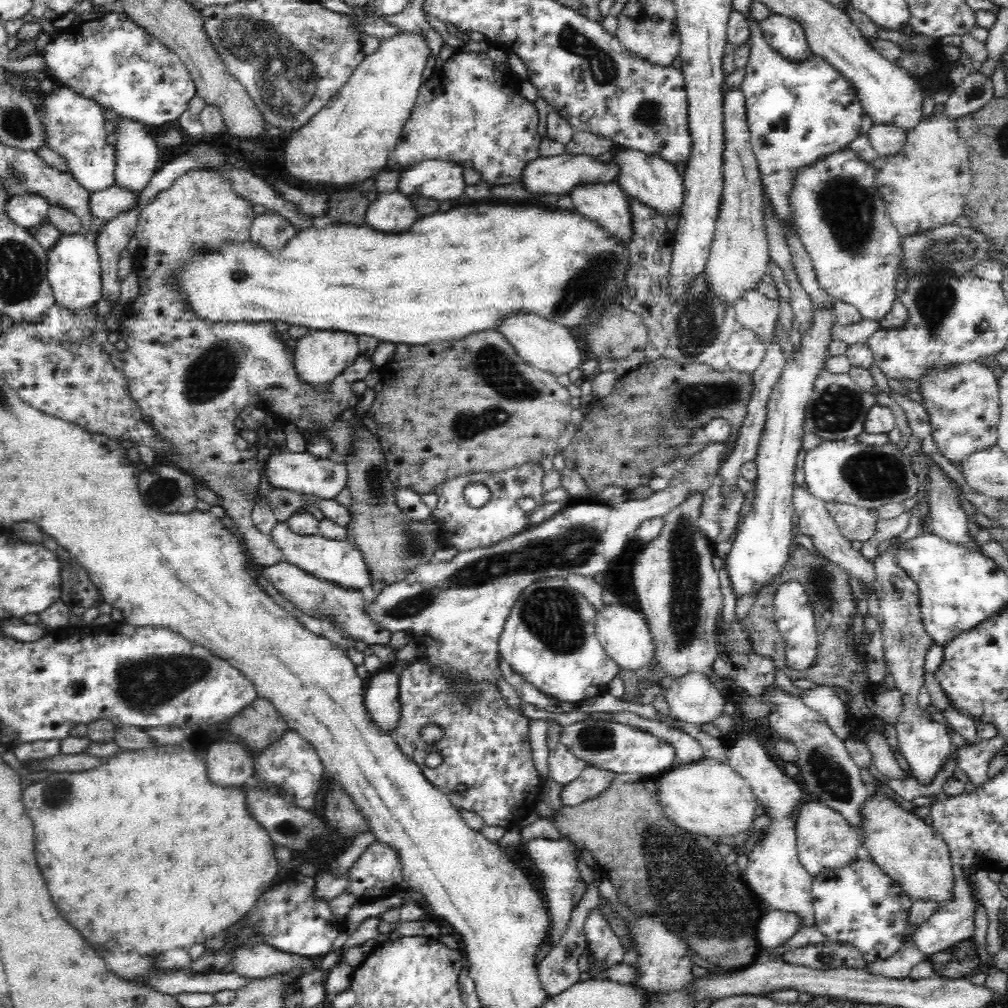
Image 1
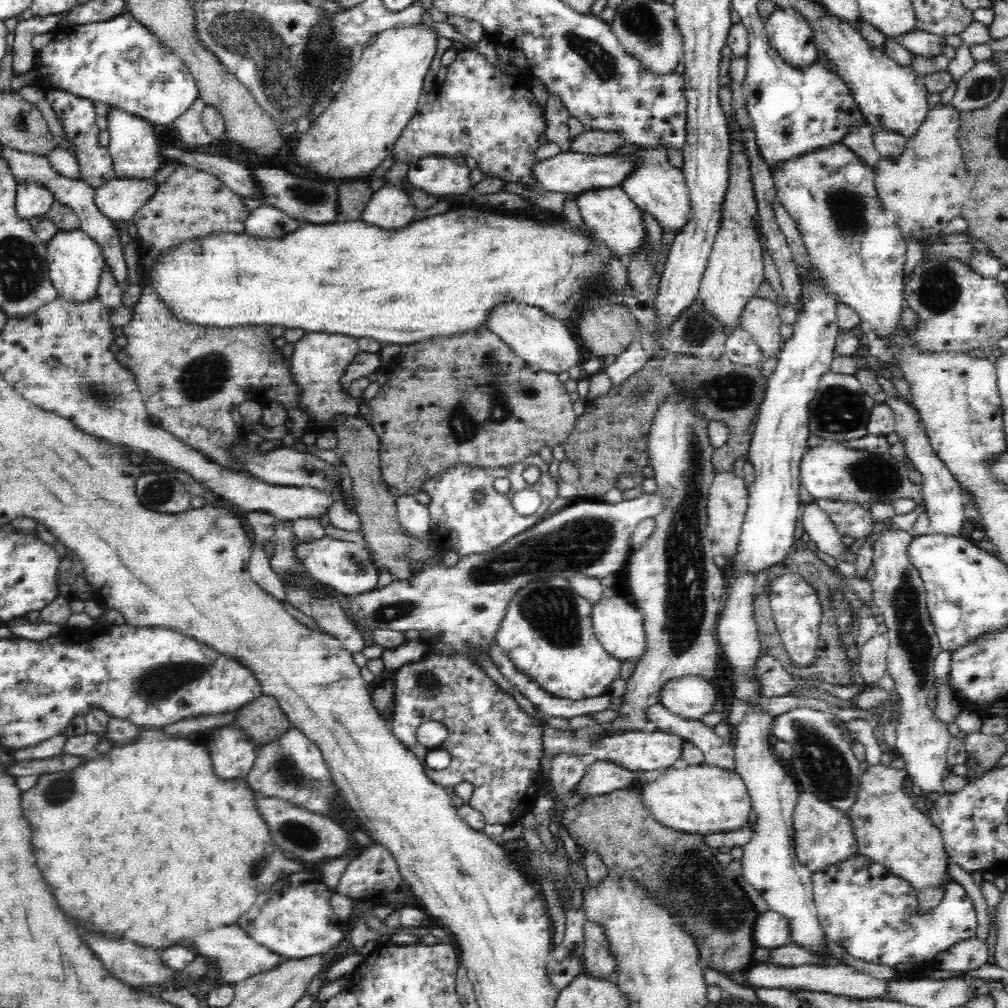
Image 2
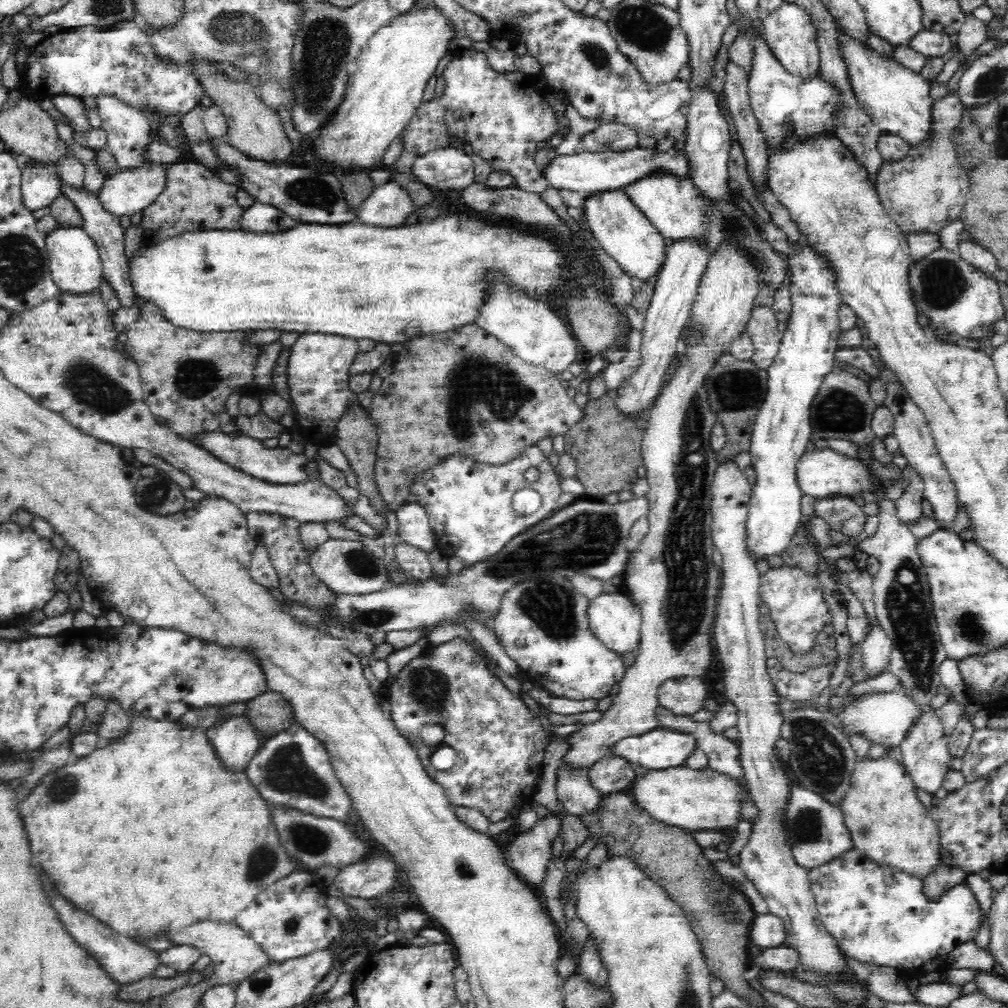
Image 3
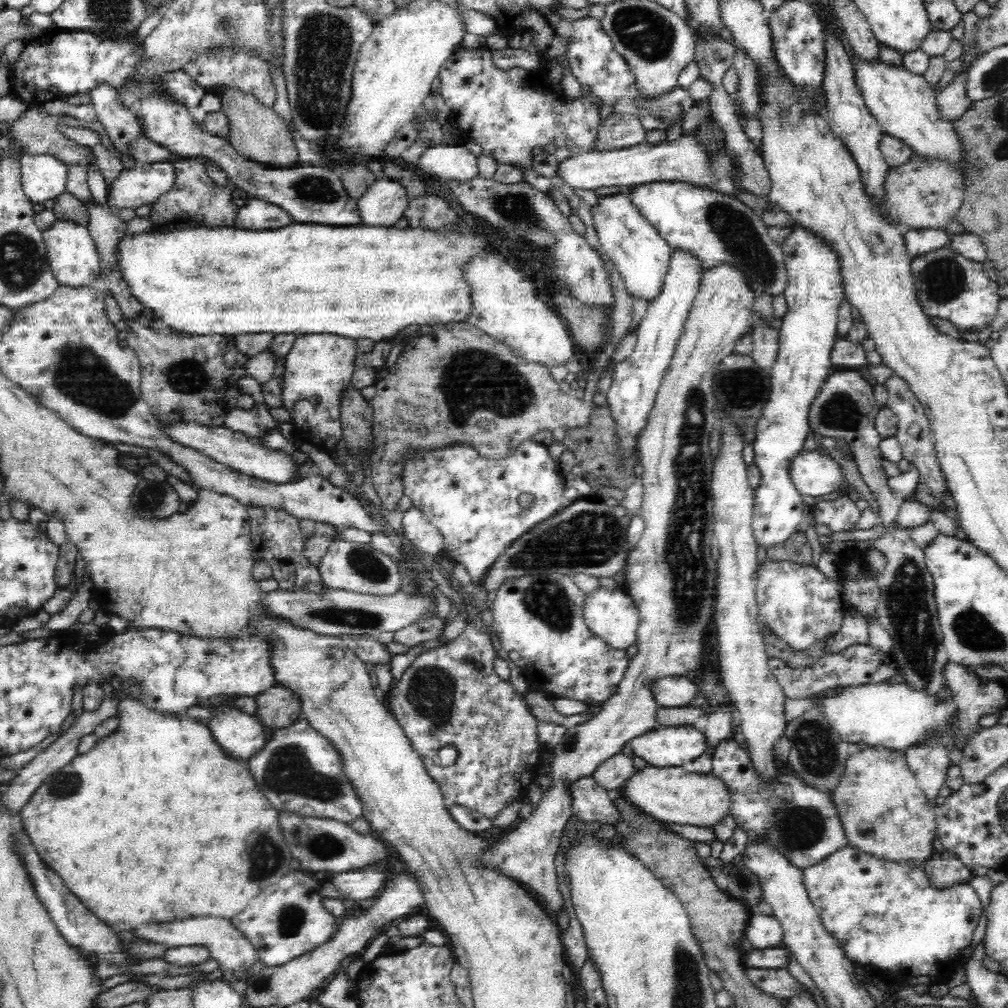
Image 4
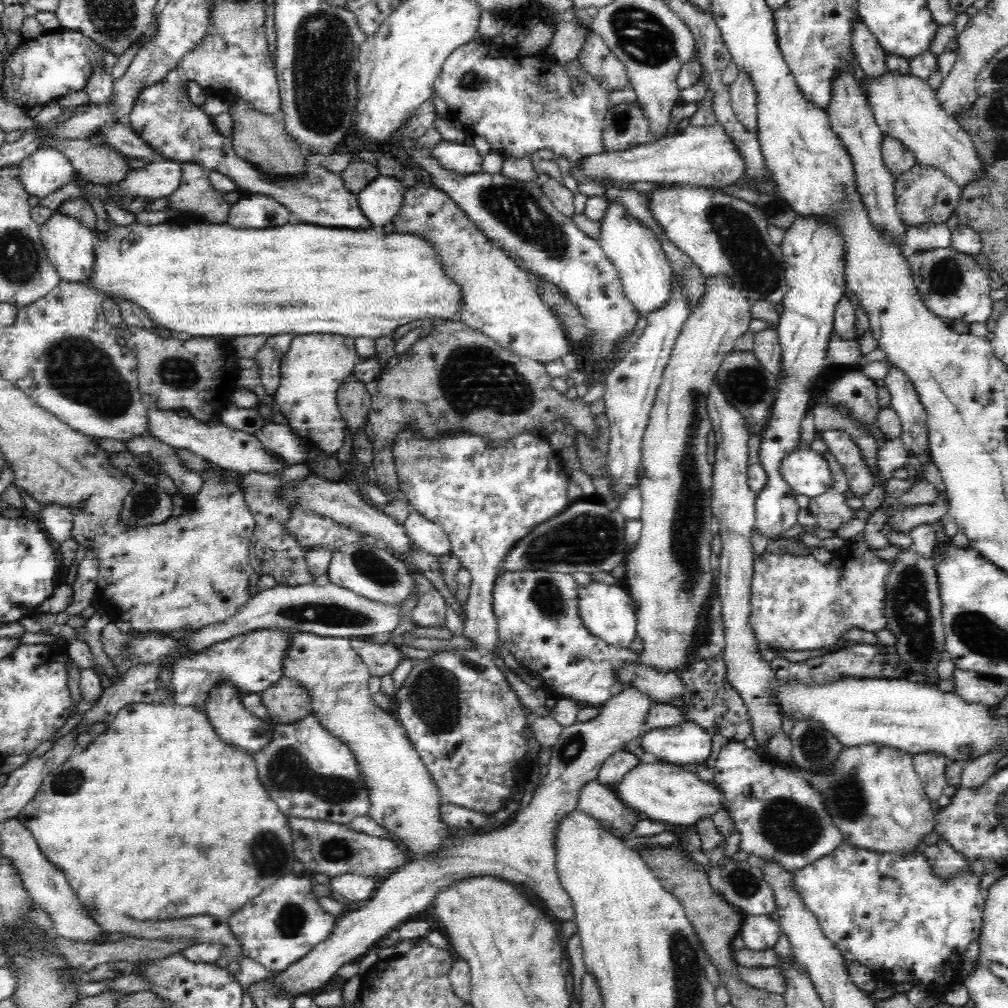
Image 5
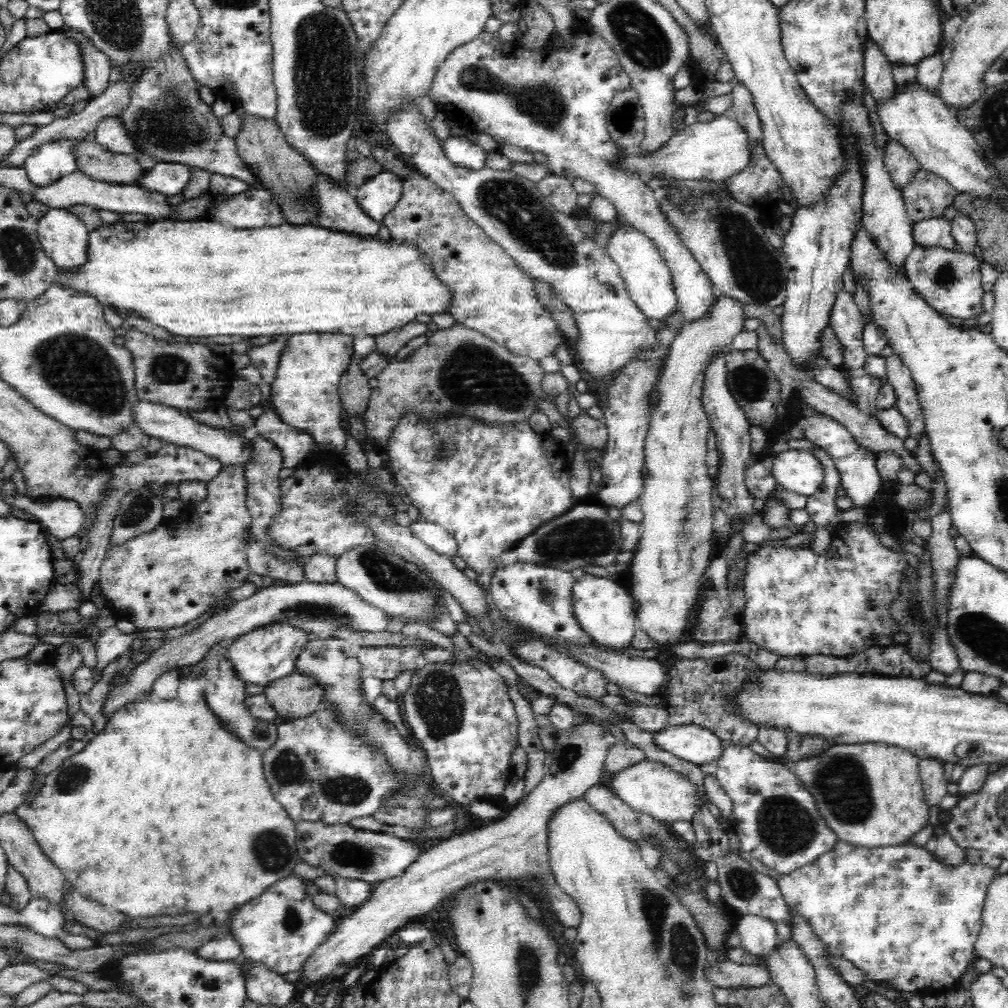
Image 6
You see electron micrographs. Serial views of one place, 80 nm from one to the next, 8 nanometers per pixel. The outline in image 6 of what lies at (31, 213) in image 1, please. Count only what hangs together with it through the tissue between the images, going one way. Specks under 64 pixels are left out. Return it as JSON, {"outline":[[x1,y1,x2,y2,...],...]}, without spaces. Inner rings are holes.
{"outline":[[59,140,40,145,24,161,23,167,34,187,45,187,58,182,76,170,72,153,73,140]]}

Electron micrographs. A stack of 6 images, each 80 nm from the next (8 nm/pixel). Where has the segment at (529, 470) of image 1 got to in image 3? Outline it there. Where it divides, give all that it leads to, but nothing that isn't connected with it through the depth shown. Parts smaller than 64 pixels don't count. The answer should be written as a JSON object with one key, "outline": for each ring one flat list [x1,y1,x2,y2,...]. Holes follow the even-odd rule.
{"outline":[[531,446,520,452,508,464,480,464,479,461,464,457,462,453,440,460,440,464,428,469,424,476,412,482,411,494,418,496,417,503,425,508,434,531,437,547,448,559,458,556,464,564,475,564,500,552,510,540,528,528,546,520,555,512,558,496,562,494,562,481,556,469,550,466,548,458,540,448],[534,467,540,470,537,482,528,482,524,472],[533,488,540,493,540,508,530,516,519,515,512,506,512,496,517,490]]}

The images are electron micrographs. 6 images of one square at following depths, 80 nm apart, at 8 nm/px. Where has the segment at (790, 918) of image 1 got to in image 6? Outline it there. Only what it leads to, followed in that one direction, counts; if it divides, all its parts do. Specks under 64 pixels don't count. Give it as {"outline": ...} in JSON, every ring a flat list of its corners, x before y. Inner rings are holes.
{"outline":[[740,915,734,931,741,938,741,948,744,948,749,955,756,956,758,960,763,960,776,949,776,928,769,919]]}

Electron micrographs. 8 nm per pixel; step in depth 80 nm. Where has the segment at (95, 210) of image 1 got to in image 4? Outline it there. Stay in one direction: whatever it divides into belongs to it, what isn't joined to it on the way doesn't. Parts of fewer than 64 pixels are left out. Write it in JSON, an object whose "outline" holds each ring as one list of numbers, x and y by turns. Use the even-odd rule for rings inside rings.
{"outline":[[135,161,134,166,124,166,106,190,106,206,117,212,152,205,170,191,175,180,174,162,156,164]]}

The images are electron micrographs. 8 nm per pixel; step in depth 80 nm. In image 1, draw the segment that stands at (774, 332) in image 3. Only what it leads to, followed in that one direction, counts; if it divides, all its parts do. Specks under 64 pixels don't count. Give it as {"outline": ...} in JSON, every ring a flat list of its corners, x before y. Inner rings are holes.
{"outline":[[752,288,736,300,734,309,739,326,753,330,766,345,770,344,776,328,780,299,772,300]]}

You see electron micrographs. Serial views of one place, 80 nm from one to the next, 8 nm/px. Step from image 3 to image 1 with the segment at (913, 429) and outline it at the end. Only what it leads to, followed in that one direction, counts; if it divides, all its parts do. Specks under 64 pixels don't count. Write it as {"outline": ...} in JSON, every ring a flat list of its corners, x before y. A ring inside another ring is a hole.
{"outline":[[934,462,926,472,930,479,929,515,931,518,930,533,934,533,943,540,959,544,963,548,982,554,974,536,969,533,968,521,970,517,962,510,958,503,955,485,943,474,943,470]]}

